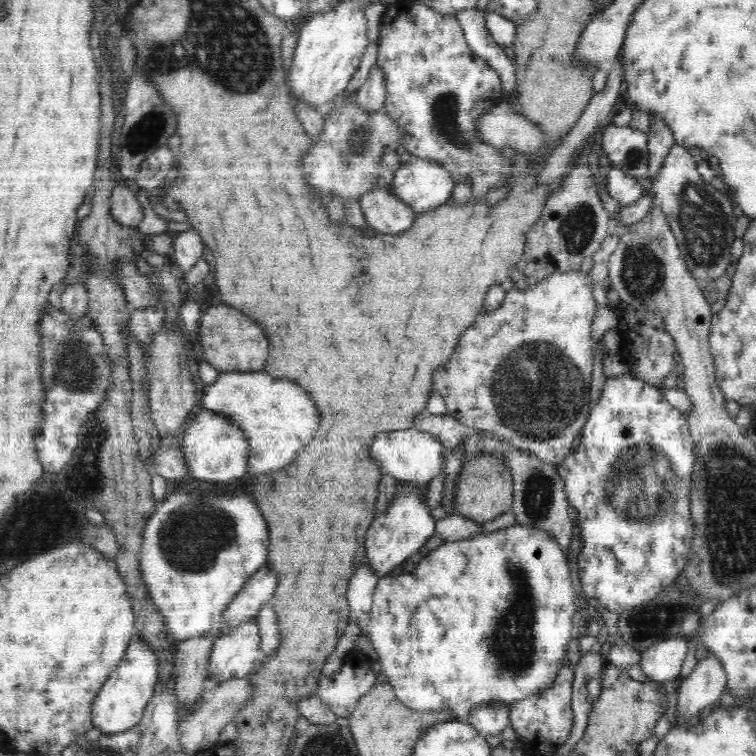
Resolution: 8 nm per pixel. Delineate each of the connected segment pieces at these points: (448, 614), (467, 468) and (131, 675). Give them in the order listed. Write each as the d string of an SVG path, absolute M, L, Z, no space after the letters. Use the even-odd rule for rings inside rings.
M514 526L498 529L490 534L482 534L469 537L452 543L444 543L435 550L430 551L411 573L395 573L391 576L382 576L376 585L373 604L370 610L370 620L364 630L369 636L374 650L378 653L379 668L386 674L389 685L394 689L396 698L410 710L428 712L440 712L447 710L450 721L464 722L470 716L470 712L488 702L501 702L505 708L510 709L514 702L520 702L528 696L540 696L546 692L552 682L558 676L560 664L567 654L567 648L572 640L572 618L574 618L574 588L570 579L570 568L567 557L562 552L556 539L548 533L527 526Z
M499 454L472 456L463 465L455 480L452 512L484 525L486 522L502 516L508 508L513 506L513 485L510 467Z
M134 639L126 649L124 658L111 672L104 682L98 696L92 702L92 723L106 735L114 735L135 728L142 718L142 712L154 696L154 688L158 680L158 661L152 648L142 639Z

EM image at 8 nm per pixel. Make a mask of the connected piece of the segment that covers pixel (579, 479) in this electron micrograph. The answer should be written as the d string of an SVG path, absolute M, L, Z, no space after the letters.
M632 374L608 377L604 383L604 390L598 403L592 406L588 420L582 428L581 443L576 449L571 449L564 462L556 465L558 475L564 479L564 492L568 503L578 511L578 525L582 529L583 547L578 555L578 572L585 598L597 598L598 602L614 613L640 606L654 600L660 592L670 587L685 567L689 559L692 539L694 539L694 525L690 514L690 482L695 463L693 440L689 433L687 413L674 408L661 394L661 390L648 382L640 380Z

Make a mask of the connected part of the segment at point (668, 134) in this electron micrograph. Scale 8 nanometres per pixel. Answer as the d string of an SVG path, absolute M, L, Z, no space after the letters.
M651 116L651 127L649 128L648 144L649 144L649 161L648 172L644 183L652 183L654 176L660 174L662 164L670 152L670 148L674 146L675 140L672 131L663 120L658 120L655 116Z

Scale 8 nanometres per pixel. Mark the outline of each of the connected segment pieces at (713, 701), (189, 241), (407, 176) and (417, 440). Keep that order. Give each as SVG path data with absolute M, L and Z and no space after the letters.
M709 652L706 658L698 660L694 670L680 682L675 713L677 722L692 716L701 717L717 705L726 687L725 668L717 656Z
M193 228L175 234L173 238L172 262L186 275L201 260L204 244L201 236Z
M412 155L410 161L400 163L389 188L418 214L446 204L454 182L440 163Z
M415 428L380 434L372 440L369 456L379 466L382 476L391 476L416 487L416 495L425 498L430 479L438 476L444 464L443 446L436 436L429 432L420 432Z

